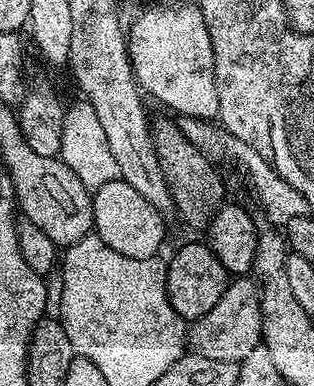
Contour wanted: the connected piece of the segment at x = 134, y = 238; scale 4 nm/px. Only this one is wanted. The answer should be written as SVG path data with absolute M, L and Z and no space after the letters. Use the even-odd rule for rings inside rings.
M122 179L105 183L105 187L94 190L92 201L93 233L117 255L129 255L129 259L149 259L160 252L163 245L164 214L144 199L134 187Z

